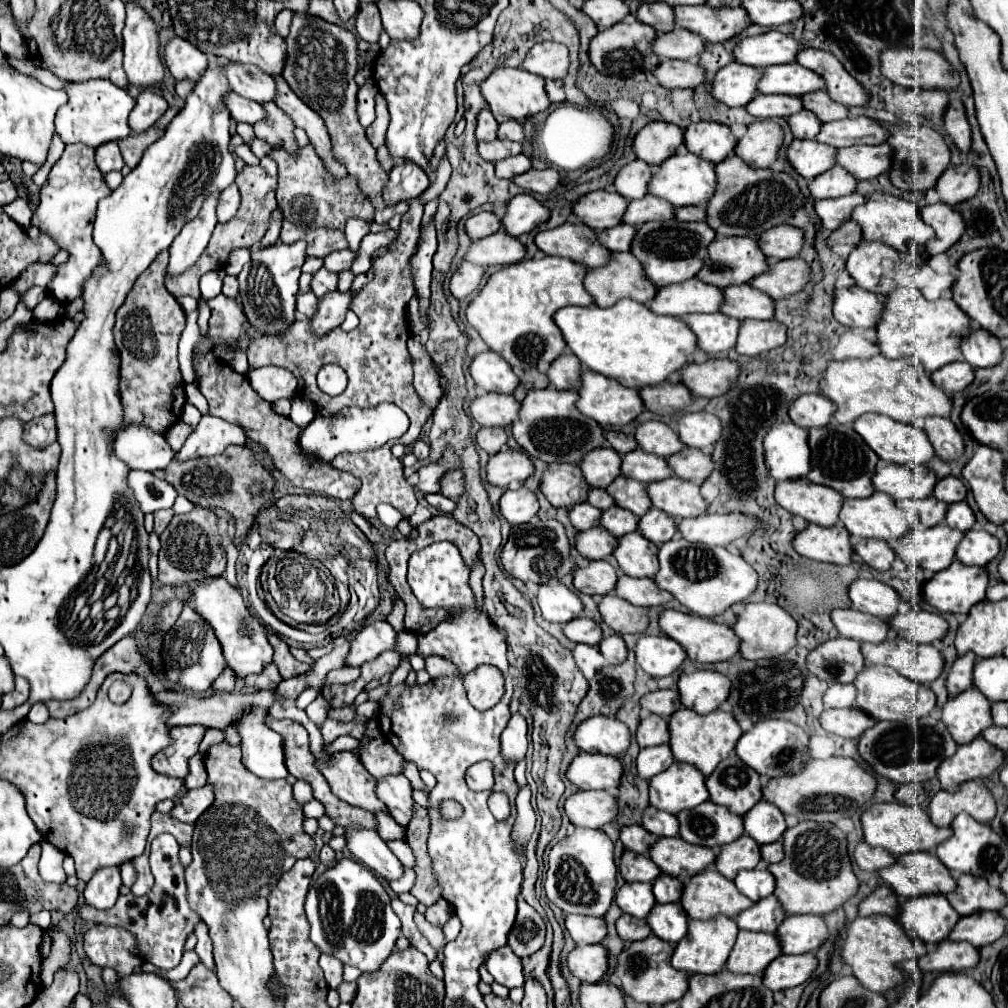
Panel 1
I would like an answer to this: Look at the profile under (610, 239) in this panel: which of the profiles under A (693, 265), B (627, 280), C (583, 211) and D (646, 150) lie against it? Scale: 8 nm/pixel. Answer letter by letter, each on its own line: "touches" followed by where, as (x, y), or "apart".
A: touches (633, 239)
B: touches (620, 251)
C: touches (609, 227)
D: apart

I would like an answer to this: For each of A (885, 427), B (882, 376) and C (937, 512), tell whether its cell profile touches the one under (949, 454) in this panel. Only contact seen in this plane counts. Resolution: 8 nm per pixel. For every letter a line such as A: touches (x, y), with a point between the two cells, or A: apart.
A: touches (930, 441)
B: touches (937, 415)
C: apart

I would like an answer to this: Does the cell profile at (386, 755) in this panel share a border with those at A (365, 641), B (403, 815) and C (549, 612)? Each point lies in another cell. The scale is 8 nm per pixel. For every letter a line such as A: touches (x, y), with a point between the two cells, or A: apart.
A: apart
B: touches (389, 775)
C: apart

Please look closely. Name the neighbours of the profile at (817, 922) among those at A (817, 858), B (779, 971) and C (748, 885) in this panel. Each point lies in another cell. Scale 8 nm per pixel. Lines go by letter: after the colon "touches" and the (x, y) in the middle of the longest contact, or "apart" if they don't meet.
A: touches (805, 913)
B: touches (798, 953)
C: apart

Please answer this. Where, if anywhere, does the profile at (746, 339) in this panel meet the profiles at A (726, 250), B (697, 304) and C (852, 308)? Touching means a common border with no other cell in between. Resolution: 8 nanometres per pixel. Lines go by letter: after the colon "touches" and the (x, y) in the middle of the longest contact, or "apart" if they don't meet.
A: apart
B: apart
C: apart

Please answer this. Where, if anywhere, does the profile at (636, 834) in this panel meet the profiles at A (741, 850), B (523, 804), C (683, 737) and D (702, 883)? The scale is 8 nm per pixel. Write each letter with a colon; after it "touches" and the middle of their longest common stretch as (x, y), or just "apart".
A: apart
B: apart
C: apart
D: apart

